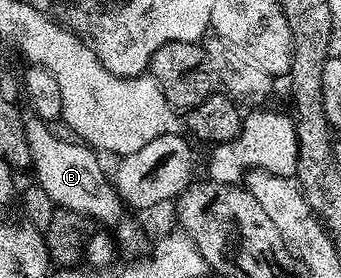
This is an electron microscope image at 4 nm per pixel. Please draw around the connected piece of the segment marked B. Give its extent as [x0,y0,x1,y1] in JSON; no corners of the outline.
[25,117,122,219]

